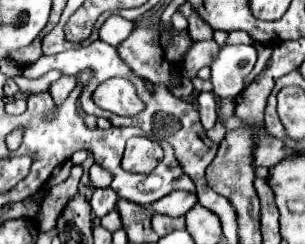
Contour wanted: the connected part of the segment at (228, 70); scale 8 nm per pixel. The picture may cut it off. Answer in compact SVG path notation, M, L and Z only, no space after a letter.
M224 45L212 59L212 85L218 97L238 97L246 87L244 81L256 63L252 45Z

